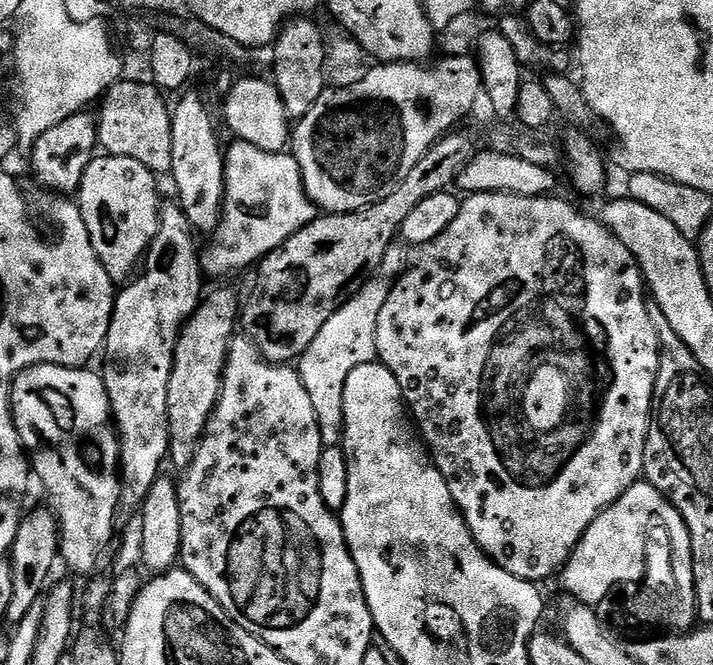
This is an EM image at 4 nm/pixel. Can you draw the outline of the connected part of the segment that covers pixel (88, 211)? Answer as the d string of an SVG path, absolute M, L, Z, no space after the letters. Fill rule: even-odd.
M97 155L88 164L86 174L78 189L80 213L86 222L86 230L90 230L90 242L94 246L94 254L106 266L106 274L110 274L113 282L124 282L141 267L142 261L158 234L162 199L156 193L157 173L142 166L142 162L134 162L134 158L125 156Z

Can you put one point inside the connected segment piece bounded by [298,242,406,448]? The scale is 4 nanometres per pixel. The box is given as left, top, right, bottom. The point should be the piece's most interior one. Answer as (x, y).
(349, 340)

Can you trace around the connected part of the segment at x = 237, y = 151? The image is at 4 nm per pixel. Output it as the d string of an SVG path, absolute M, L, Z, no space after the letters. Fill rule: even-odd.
M233 139L231 143L224 152L224 211L220 214L220 223L215 232L211 233L212 245L205 252L203 249L200 256L200 267L205 277L228 276L231 272L240 272L243 268L251 269L259 265L264 257L282 246L299 228L306 227L318 215L316 205L304 192L304 183L295 156L287 151L258 150L258 146L250 146L250 142L245 140Z

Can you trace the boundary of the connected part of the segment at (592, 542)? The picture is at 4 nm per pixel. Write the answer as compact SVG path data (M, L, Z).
M637 482L630 486L630 490L626 490L626 494L622 494L622 498L618 498L602 514L598 514L598 518L594 518L564 565L562 577L565 590L572 595L569 597L581 604L600 606L611 594L615 584L626 586L632 576L640 576L640 568L644 568L644 555L648 553L644 539L653 530L671 534L672 549L676 552L676 580L680 580L685 590L696 590L690 534L686 522L682 522L682 514L678 514L672 503L661 492L654 490L652 484Z

